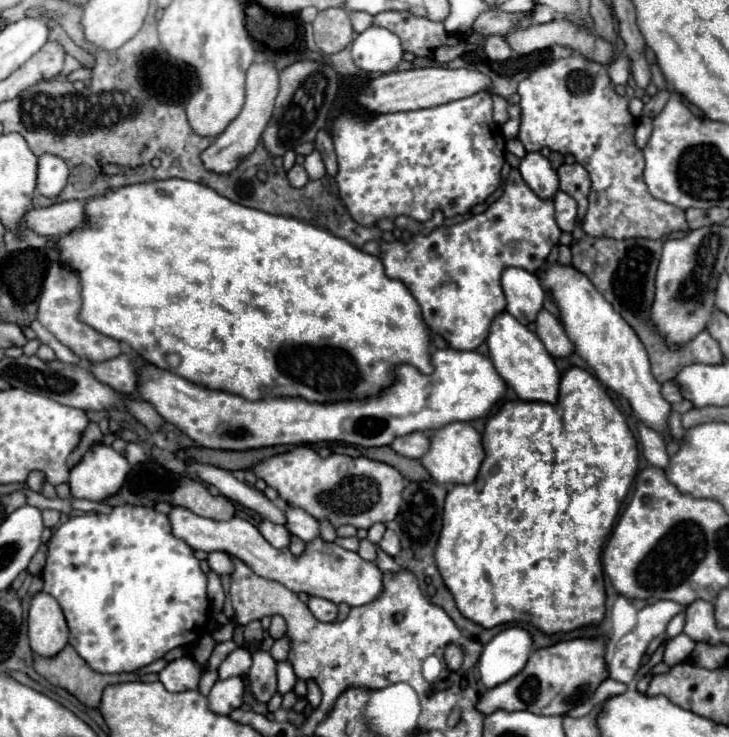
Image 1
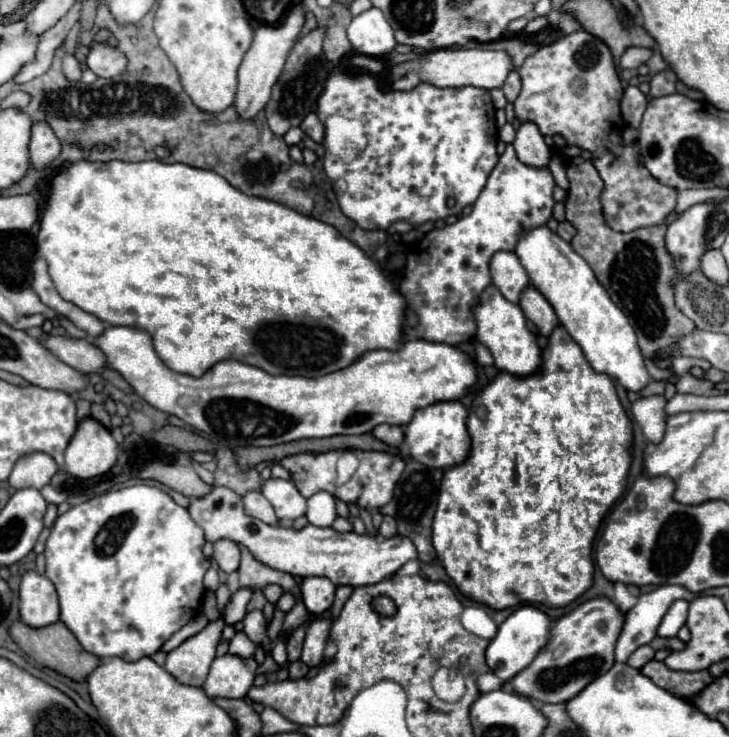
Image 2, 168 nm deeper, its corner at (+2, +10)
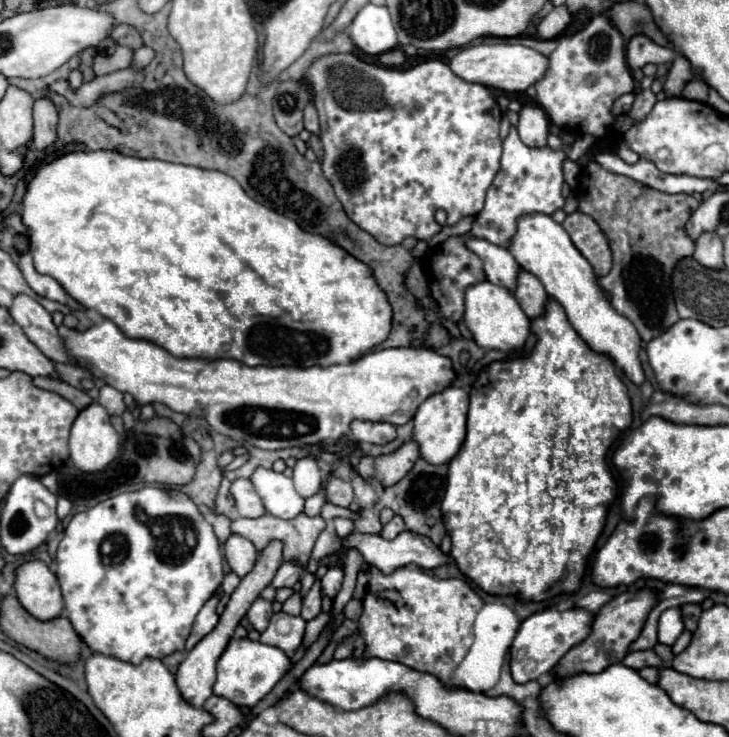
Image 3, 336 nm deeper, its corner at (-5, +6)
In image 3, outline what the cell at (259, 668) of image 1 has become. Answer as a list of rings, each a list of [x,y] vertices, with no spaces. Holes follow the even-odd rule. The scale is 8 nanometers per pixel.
[[[259,596],[259,598],[251,604],[251,608],[249,608],[249,612],[247,612],[247,618],[249,618],[249,622],[253,624],[255,630],[263,632],[263,630],[267,628],[267,624],[269,624],[271,614],[273,614],[271,602],[267,602],[267,600],[263,600],[263,598]]]

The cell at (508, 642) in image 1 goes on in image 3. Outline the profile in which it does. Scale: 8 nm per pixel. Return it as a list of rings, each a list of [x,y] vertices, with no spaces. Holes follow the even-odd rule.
[[[571,608],[571,610],[543,610],[531,614],[527,620],[521,622],[519,632],[511,644],[511,674],[515,682],[529,682],[537,680],[539,676],[551,672],[555,668],[555,662],[571,650],[571,646],[577,646],[587,638],[591,632],[591,618],[595,618],[593,612]]]

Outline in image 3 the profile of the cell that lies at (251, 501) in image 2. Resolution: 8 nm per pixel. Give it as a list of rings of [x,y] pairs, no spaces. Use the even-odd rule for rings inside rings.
[[[237,478],[231,482],[231,488],[229,488],[233,500],[235,500],[235,508],[237,508],[237,514],[239,516],[245,516],[245,518],[259,518],[265,514],[263,510],[263,502],[261,498],[255,494],[251,482],[247,478]]]

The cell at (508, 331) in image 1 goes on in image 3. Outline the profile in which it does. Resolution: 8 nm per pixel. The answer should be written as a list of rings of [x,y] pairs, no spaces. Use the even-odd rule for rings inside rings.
[[[487,280],[477,282],[465,290],[465,314],[463,324],[473,334],[475,342],[481,348],[493,348],[493,350],[519,350],[523,348],[527,336],[529,336],[529,318],[523,314],[519,302],[513,298],[513,294],[503,288],[495,286]]]

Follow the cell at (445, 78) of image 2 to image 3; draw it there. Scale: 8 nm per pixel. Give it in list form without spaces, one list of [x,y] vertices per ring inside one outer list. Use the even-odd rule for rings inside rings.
[[[479,44],[463,48],[449,62],[451,70],[467,82],[499,88],[505,92],[525,92],[547,72],[547,56],[521,44]]]

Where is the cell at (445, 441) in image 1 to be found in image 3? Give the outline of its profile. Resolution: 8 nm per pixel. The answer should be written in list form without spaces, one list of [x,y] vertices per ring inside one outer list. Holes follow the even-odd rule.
[[[447,386],[441,392],[431,394],[419,408],[413,418],[413,440],[421,448],[421,456],[431,464],[447,464],[465,440],[465,420],[467,420],[469,396],[463,388]]]

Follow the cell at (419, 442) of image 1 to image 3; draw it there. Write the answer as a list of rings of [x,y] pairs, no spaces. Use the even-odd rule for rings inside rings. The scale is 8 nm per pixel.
[[[355,420],[351,422],[349,430],[351,438],[355,442],[369,442],[369,444],[387,444],[395,440],[395,426],[387,422],[363,422]]]

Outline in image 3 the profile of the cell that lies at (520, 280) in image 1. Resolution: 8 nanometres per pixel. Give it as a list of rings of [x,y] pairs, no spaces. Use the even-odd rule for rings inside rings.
[[[471,232],[463,234],[465,236],[465,246],[477,254],[483,262],[485,278],[497,286],[503,286],[507,290],[515,290],[515,280],[519,274],[519,264],[511,256],[507,248],[501,248],[497,244],[491,244],[485,238],[475,238]]]

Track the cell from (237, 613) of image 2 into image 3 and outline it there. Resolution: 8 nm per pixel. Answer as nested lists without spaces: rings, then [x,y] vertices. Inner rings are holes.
[[[295,560],[283,562],[283,566],[279,570],[285,570],[285,572],[277,574],[277,588],[281,588],[281,586],[289,586],[291,588],[299,580],[299,576],[305,572],[305,568],[299,566]]]

